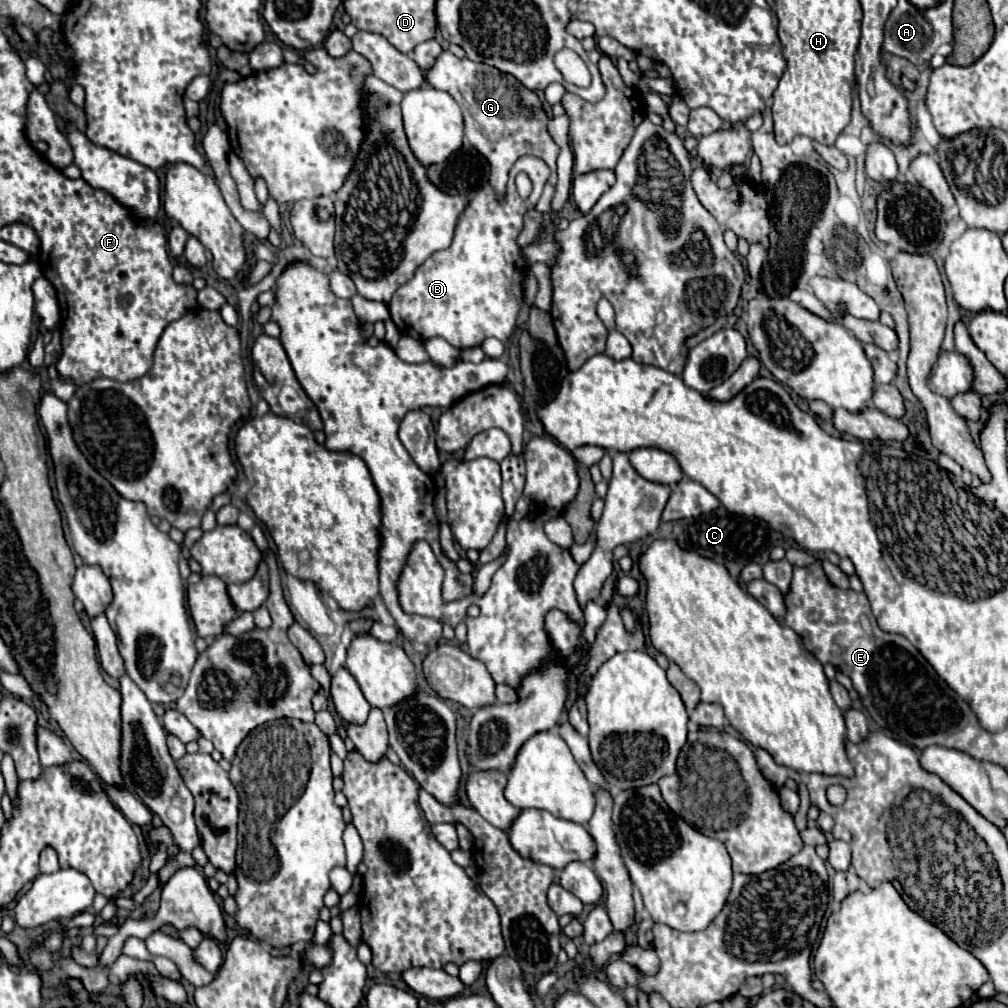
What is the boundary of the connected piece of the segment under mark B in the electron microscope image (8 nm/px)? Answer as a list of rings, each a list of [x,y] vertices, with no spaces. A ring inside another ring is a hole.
[[[524,155],[510,169],[510,179],[508,179],[504,197],[498,197],[490,185],[484,185],[482,189],[476,191],[476,195],[468,201],[466,209],[462,211],[462,215],[458,219],[452,245],[448,249],[438,251],[432,257],[428,257],[416,269],[414,277],[410,281],[406,281],[392,295],[392,299],[388,303],[388,311],[390,311],[390,319],[400,329],[400,333],[404,333],[412,339],[418,339],[418,341],[442,337],[456,349],[480,347],[486,337],[496,337],[502,343],[506,343],[510,339],[510,335],[516,327],[516,319],[520,315],[520,307],[524,303],[522,283],[524,283],[526,271],[528,271],[528,263],[522,257],[522,251],[520,251],[520,245],[516,243],[516,239],[518,239],[518,233],[522,231],[524,213],[536,205],[548,177],[550,177],[550,167],[540,157]],[[520,171],[524,171],[534,185],[528,201],[520,199],[516,185],[514,185],[514,179]]]

